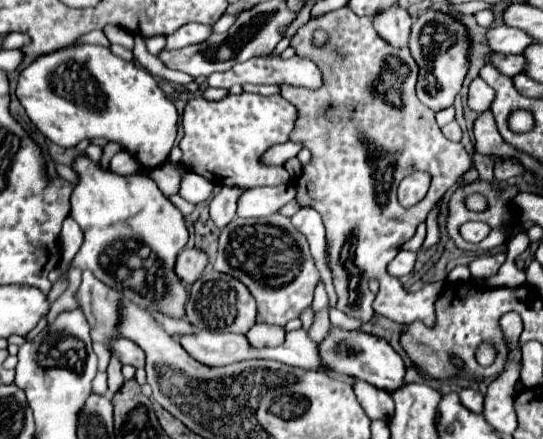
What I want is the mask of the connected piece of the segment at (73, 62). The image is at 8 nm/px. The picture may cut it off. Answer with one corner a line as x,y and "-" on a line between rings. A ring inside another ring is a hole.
69,45
47,55
39,55
21,75
17,83
17,99
23,105
31,123
53,143
61,147
75,147
81,139
109,137
131,153
145,169
163,165
177,137
177,109
161,91
151,73
133,61
123,61
111,49
101,45

